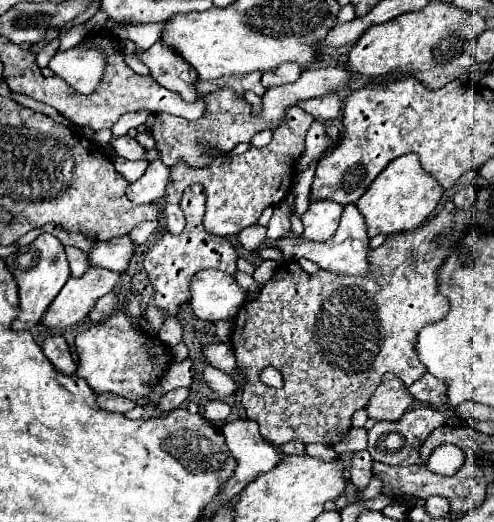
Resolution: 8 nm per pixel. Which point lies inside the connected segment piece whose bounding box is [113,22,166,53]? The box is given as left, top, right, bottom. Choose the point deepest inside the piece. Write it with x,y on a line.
143,35

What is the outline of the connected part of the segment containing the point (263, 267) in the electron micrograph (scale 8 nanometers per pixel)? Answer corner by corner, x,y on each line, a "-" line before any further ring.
263,261
263,263
255,269
253,279
255,279
255,283
257,283
259,289
261,289
261,287
263,287
271,277
273,277
275,269
277,269
277,263
275,263
275,261

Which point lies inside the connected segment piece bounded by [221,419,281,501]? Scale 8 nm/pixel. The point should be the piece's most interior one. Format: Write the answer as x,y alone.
255,456

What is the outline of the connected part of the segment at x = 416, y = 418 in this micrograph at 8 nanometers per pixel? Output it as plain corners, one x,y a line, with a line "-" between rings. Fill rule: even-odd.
419,407
407,411
401,419
397,421
379,421
371,431
369,431
369,447
367,451
375,461
383,461
389,465
407,465
407,463
419,463
419,447
423,445
423,439
427,435
445,423
445,413
431,409
431,407

